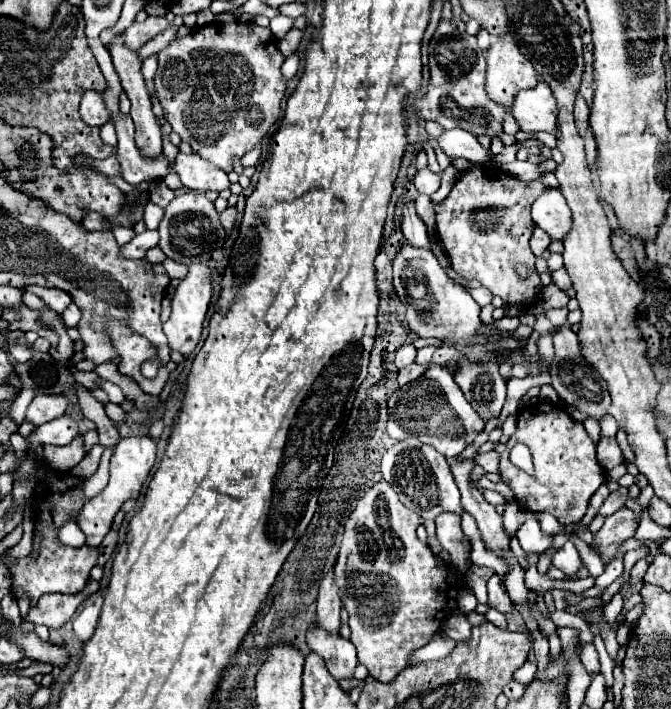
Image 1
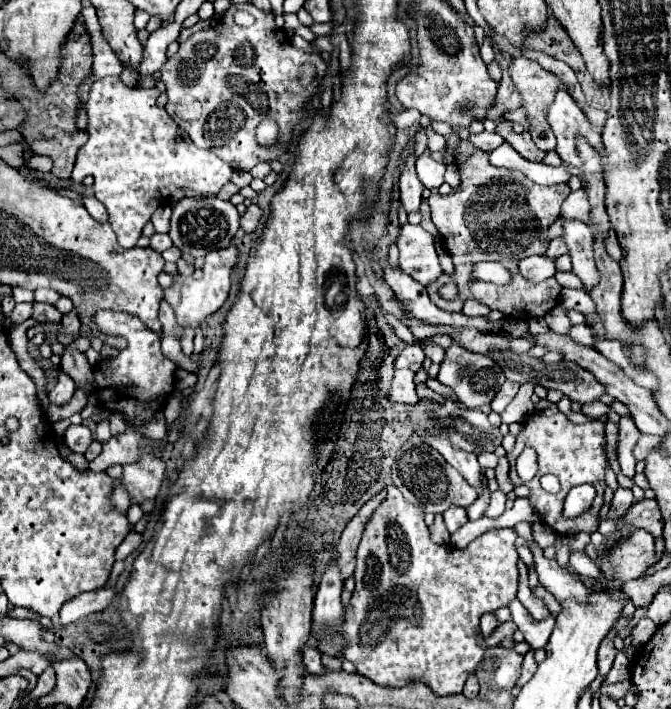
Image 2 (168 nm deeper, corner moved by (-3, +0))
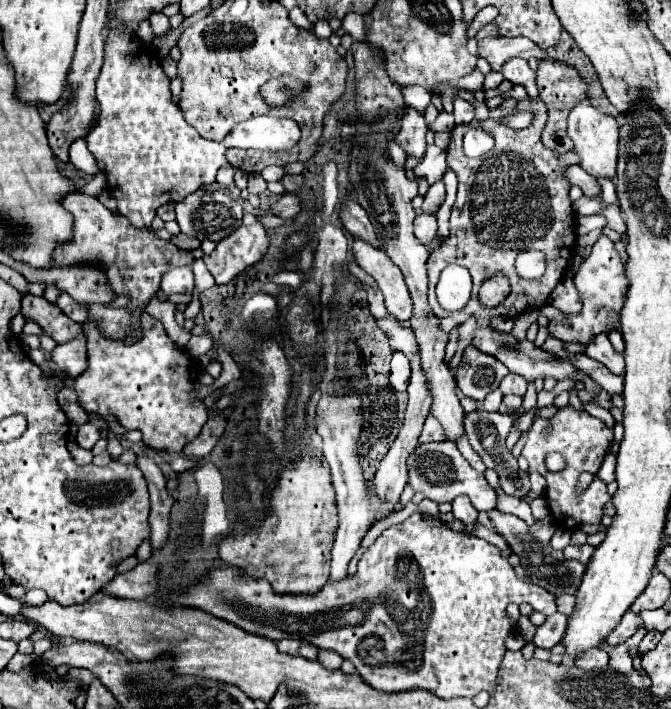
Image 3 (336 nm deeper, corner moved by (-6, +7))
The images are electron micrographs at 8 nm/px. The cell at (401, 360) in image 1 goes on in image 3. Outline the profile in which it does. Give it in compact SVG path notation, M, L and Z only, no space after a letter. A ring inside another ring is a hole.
M386 316L384 318L378 318L376 320L376 326L382 328L384 334L388 334L390 338L390 346L392 350L400 350L404 352L408 358L412 358L416 352L418 352L418 344L414 340L414 332L402 324L388 324L386 328ZM388 330L388 332L386 332Z

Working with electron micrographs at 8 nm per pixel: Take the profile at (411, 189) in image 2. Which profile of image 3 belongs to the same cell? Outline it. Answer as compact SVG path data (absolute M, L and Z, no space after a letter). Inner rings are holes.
M404 106L402 114L402 130L396 136L396 142L404 148L404 152L422 158L426 152L426 120L412 106Z

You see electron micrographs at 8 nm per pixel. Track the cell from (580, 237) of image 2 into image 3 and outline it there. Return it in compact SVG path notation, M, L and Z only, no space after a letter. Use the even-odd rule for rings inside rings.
M600 236L600 240L592 248L592 254L576 270L574 286L580 294L582 310L578 314L566 314L566 322L550 322L548 324L550 336L558 338L562 342L588 344L594 336L598 336L602 332L618 330L620 310L624 306L624 298L628 292L628 278L626 278L626 270L620 260L620 254L614 248L612 240L608 240L606 236Z

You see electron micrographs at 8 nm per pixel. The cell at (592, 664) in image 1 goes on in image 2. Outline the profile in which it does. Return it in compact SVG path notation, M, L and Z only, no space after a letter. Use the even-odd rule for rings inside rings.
M611 631L599 645L599 653L597 653L597 667L599 667L599 675L607 675L611 665L613 665L613 659L617 655L617 649L613 647L613 637L615 633Z

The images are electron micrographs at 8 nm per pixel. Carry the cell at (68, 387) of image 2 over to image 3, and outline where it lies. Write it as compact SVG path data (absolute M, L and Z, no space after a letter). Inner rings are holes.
M84 332L78 334L74 340L60 344L52 350L52 360L58 364L64 376L68 378L78 378L84 368L88 368L88 354L86 354L86 338Z

